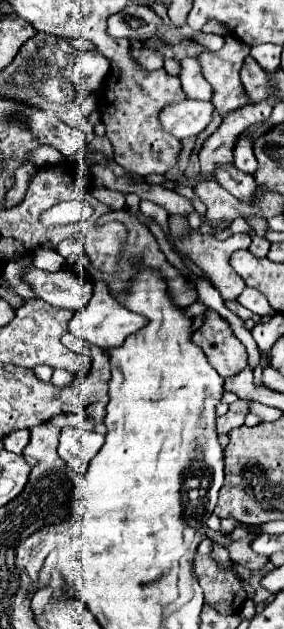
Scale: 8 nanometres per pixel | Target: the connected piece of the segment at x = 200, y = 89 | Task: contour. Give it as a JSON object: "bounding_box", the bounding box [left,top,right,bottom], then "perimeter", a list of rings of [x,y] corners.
{"bounding_box":[178,57,212,101],"perimeter":[[[186,57],[186,59],[180,61],[180,73],[178,73],[178,79],[180,79],[182,89],[186,91],[188,97],[210,101],[212,89],[210,89],[208,81],[206,81],[204,75],[202,75],[198,57]]]}

